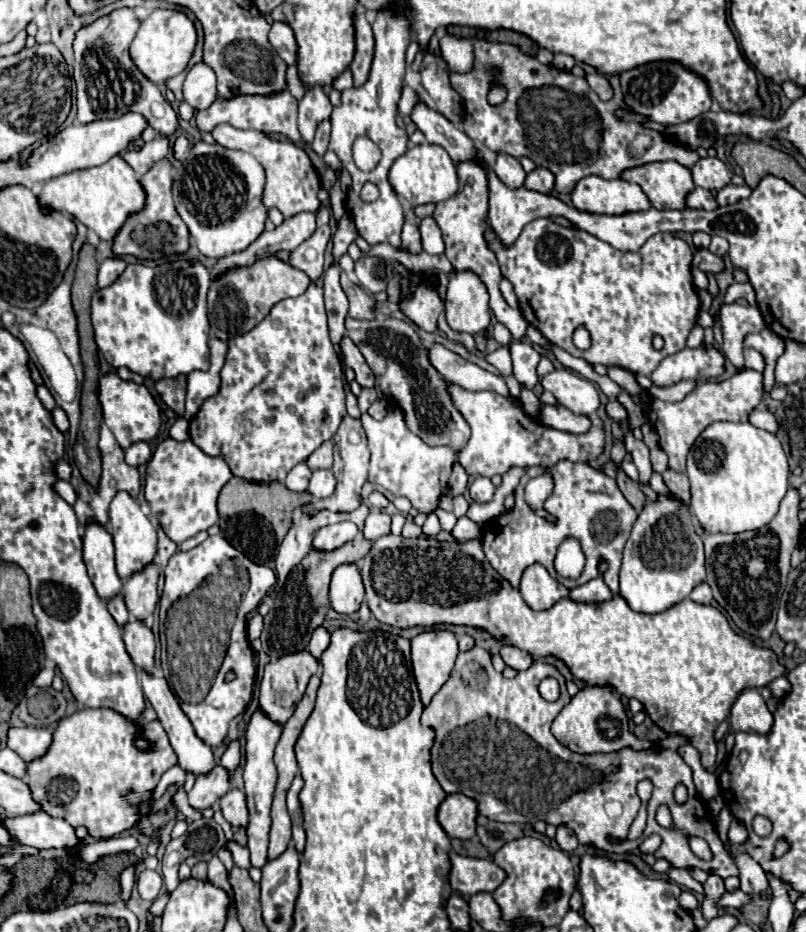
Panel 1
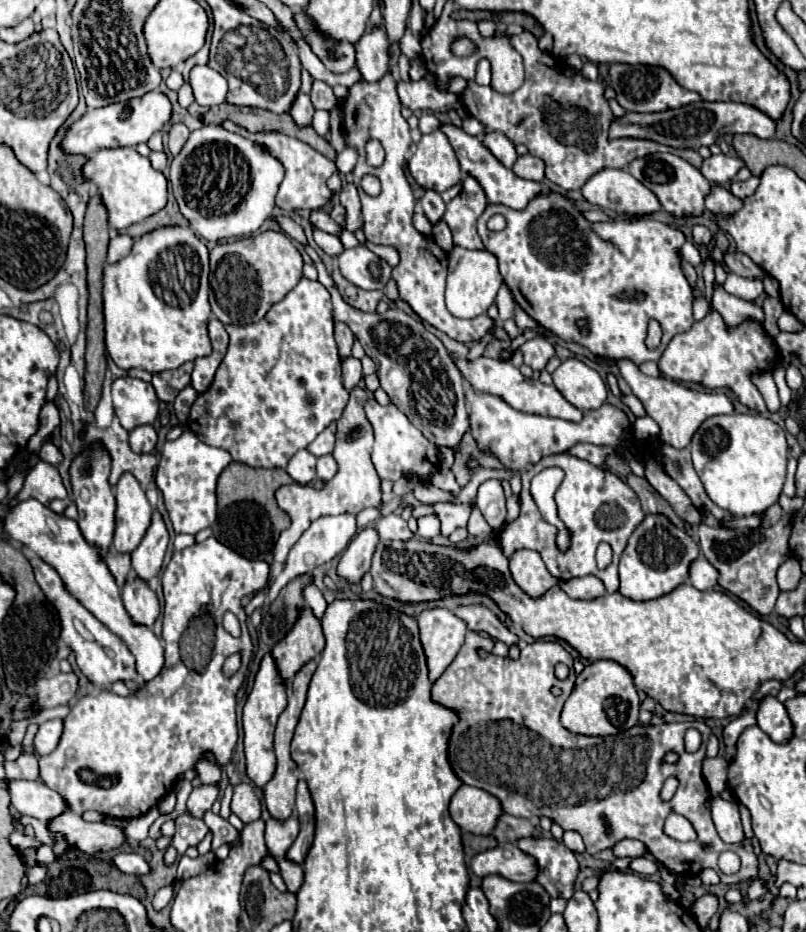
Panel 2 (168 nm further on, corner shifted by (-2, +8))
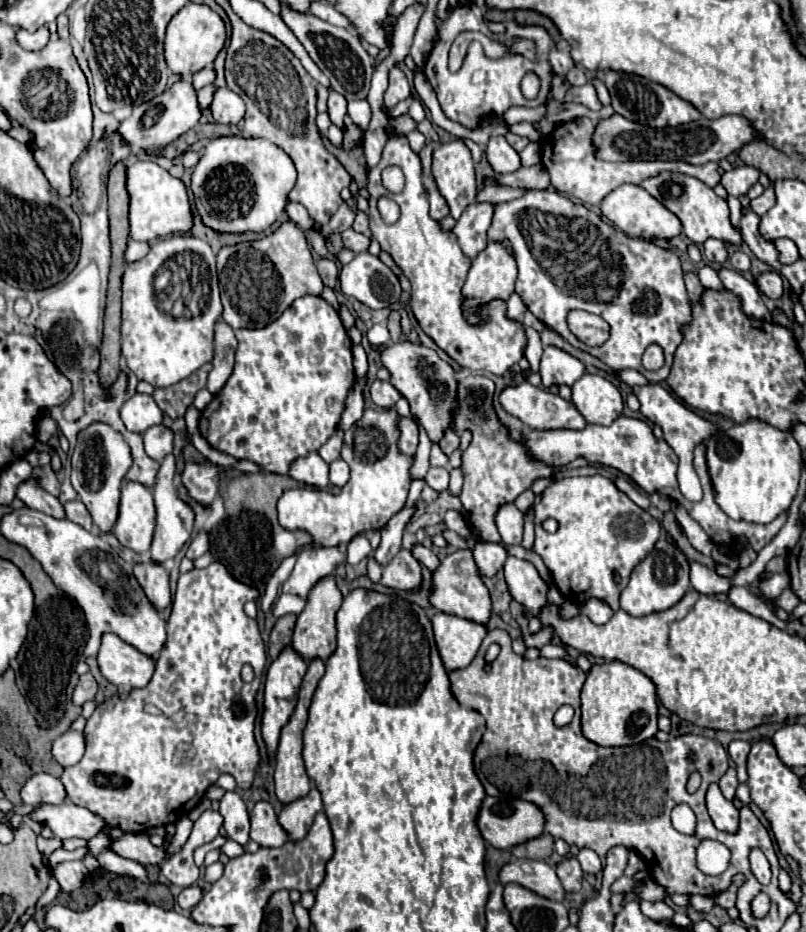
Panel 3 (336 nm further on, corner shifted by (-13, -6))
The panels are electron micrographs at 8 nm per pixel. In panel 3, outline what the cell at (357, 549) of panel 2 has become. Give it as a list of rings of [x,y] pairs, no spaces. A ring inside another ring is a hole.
[[[402,508],[398,514],[394,514],[394,518],[382,528],[382,540],[380,546],[374,550],[374,560],[384,568],[400,550],[402,544],[402,532],[406,522],[410,520],[414,508]]]

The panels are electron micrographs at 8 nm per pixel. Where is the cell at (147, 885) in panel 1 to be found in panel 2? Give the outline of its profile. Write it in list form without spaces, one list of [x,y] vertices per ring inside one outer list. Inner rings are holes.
[[[119,852],[115,856],[115,864],[117,864],[117,868],[121,872],[135,874],[135,876],[143,876],[143,874],[147,874],[151,870],[149,864],[139,854],[133,854],[133,852]]]

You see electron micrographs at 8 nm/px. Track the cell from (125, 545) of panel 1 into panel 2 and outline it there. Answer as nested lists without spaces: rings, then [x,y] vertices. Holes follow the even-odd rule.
[[[125,472],[115,484],[115,498],[117,512],[113,548],[117,552],[133,552],[151,524],[153,508],[147,502],[143,488],[129,472]]]

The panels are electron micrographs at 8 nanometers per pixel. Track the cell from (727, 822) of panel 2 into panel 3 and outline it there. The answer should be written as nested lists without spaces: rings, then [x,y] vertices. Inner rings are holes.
[[[710,784],[708,794],[706,794],[706,806],[708,806],[708,814],[718,830],[724,830],[730,834],[738,832],[738,826],[740,826],[738,810],[734,808],[732,802],[728,802],[722,796],[718,784]]]

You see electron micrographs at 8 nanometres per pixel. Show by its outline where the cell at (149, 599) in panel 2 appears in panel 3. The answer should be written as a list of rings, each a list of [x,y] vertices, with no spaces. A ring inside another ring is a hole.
[[[154,562],[136,564],[134,566],[134,578],[138,580],[138,584],[144,590],[146,598],[150,600],[150,604],[158,612],[162,612],[164,608],[168,608],[172,604],[170,586],[168,586],[168,574],[166,574],[164,566],[158,566]]]

